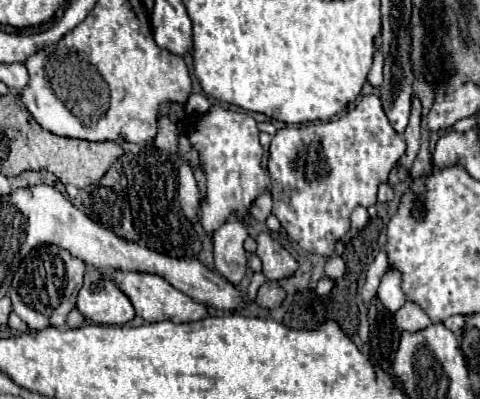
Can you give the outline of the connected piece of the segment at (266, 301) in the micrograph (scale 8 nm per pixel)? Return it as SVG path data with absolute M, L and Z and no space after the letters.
M266 282L266 284L260 286L258 296L256 296L256 304L258 304L258 306L268 308L268 310L274 310L274 308L278 308L282 302L284 302L284 294L282 294L282 288L280 288L278 284Z

